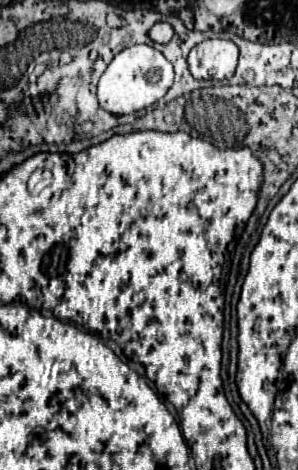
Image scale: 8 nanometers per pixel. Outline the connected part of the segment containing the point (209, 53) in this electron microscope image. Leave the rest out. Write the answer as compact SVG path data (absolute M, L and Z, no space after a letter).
M228 39L202 41L190 51L188 65L194 79L230 79L238 65L238 47Z

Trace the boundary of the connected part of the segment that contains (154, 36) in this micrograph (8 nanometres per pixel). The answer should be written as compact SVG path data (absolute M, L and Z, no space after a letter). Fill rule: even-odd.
M158 21L152 25L152 29L148 31L148 37L154 41L154 43L168 43L172 37L174 37L174 29L170 23L166 21Z

